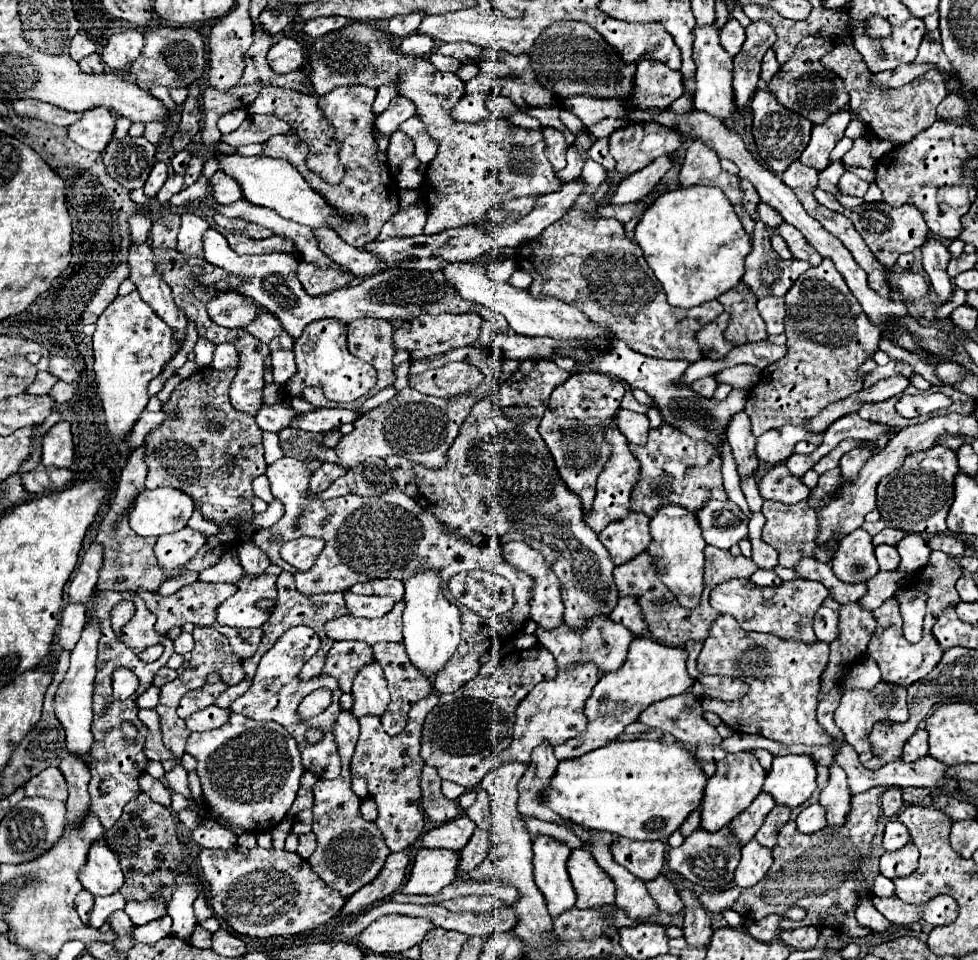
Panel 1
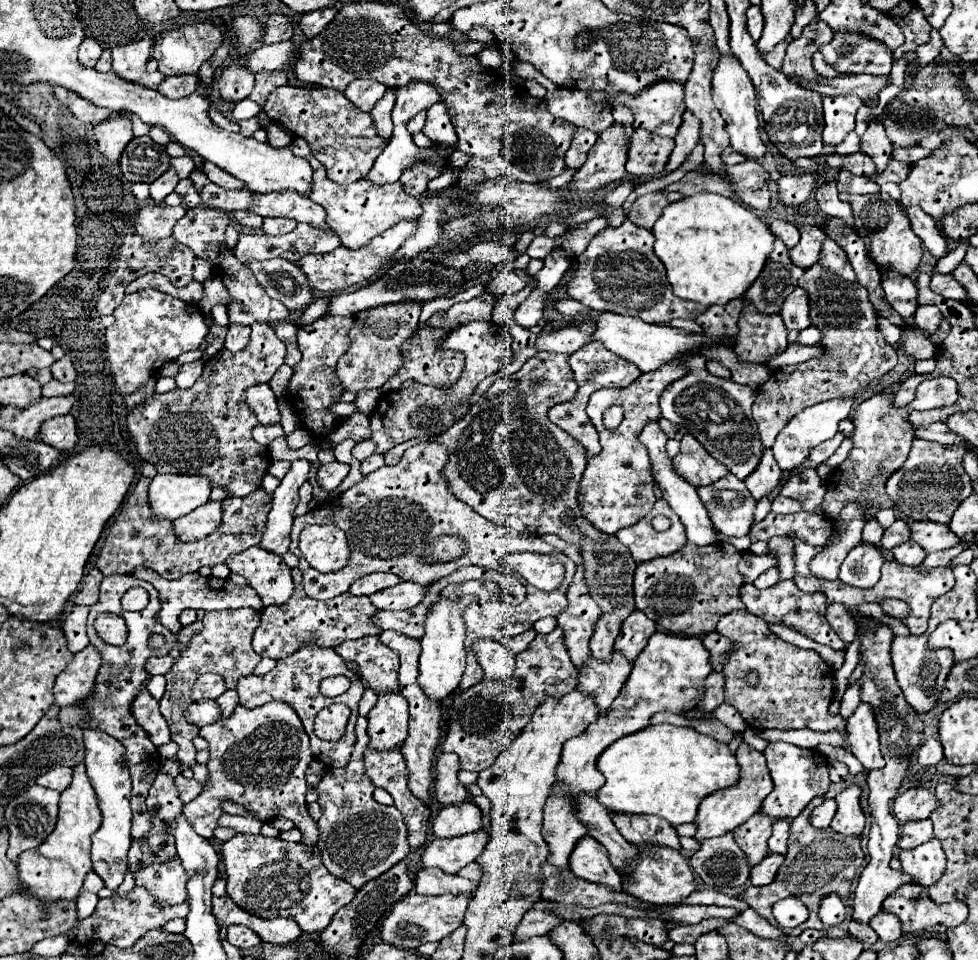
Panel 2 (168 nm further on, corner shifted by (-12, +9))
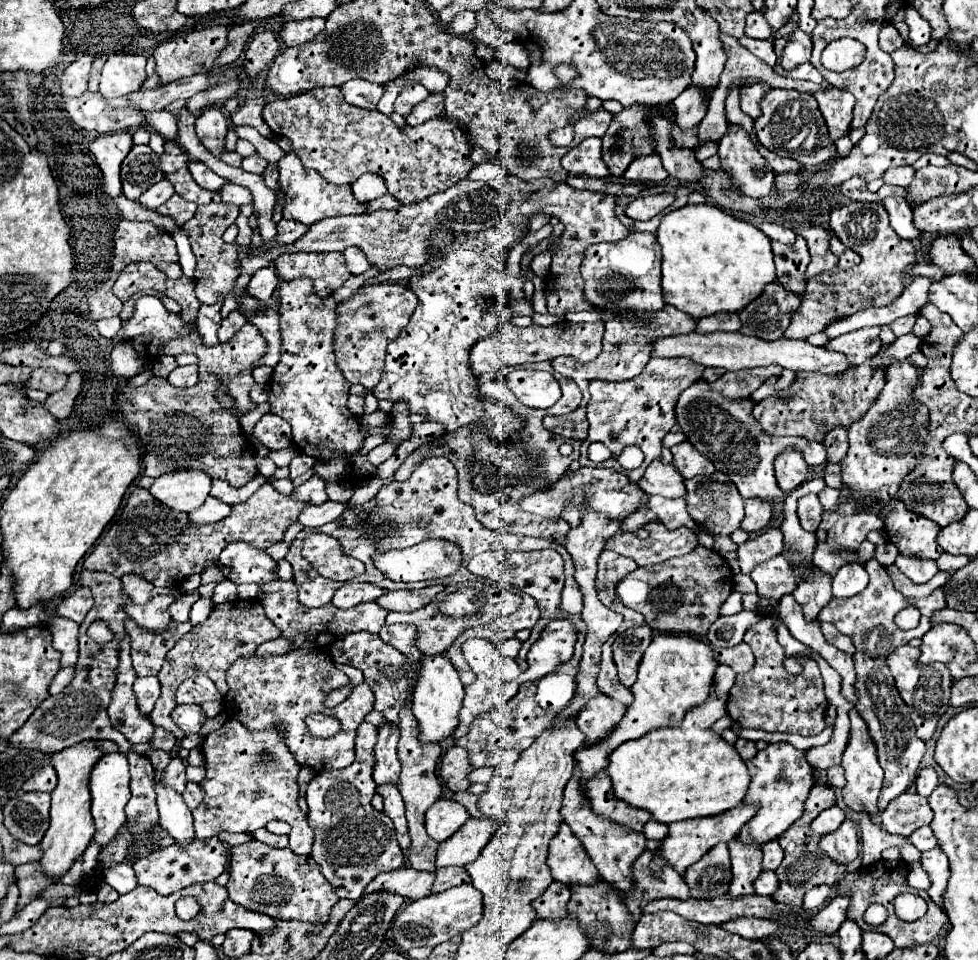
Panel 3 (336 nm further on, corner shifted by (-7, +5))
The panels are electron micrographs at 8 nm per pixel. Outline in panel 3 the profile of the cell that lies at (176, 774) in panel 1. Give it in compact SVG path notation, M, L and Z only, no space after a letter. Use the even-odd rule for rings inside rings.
M237 599L237 603L215 605L211 615L207 617L207 621L201 623L201 625L195 625L167 653L165 663L163 663L159 675L157 675L159 681L161 681L161 697L157 699L155 709L151 711L151 723L171 731L177 737L177 741L181 741L185 733L179 731L175 727L175 723L171 721L171 711L175 709L175 691L177 691L177 687L189 677L205 675L211 681L215 681L221 695L225 695L227 693L225 671L231 667L231 663L239 657L253 655L261 643L265 643L269 639L277 639L277 637L279 637L279 629L267 619L267 615L263 611L263 605L257 599L251 599L251 601Z

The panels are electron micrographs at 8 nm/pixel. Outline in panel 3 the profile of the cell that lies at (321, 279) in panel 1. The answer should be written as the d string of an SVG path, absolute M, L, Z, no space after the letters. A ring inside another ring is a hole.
M289 253L289 255L279 255L279 259L275 259L275 271L283 281L293 281L297 277L309 277L315 281L315 291L319 297L329 297L331 291L337 291L349 277L349 269L345 267L345 259L343 253Z

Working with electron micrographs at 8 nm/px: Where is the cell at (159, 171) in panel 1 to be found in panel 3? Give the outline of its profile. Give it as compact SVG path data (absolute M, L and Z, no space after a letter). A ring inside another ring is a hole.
M161 179L159 183L155 183L153 187L149 187L141 197L139 197L139 203L147 209L157 209L159 205L163 205L171 195L173 195L173 187L167 179Z

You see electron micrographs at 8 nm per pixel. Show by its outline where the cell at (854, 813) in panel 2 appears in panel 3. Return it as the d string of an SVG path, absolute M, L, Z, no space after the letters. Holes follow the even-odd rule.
M845 819L845 823L833 831L833 833L827 833L821 837L821 843L819 843L819 849L829 857L833 859L835 863L851 863L857 859L857 831L855 831L855 825Z

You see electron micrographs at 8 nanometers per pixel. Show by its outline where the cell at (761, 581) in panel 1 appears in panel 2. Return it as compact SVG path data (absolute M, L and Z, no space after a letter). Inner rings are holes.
M774 567L774 569L764 571L764 573L754 581L754 585L756 585L758 589L766 589L766 587L776 585L776 583L778 583L778 579L780 579L780 571L778 571L778 567Z

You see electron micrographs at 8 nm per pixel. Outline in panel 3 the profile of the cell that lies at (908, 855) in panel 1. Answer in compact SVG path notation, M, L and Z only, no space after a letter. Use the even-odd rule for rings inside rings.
M935 847L931 851L925 851L921 855L921 867L925 869L925 873L929 875L931 879L931 887L929 887L929 897L931 901L943 909L943 891L947 887L947 881L949 881L949 861L947 861L947 855Z

